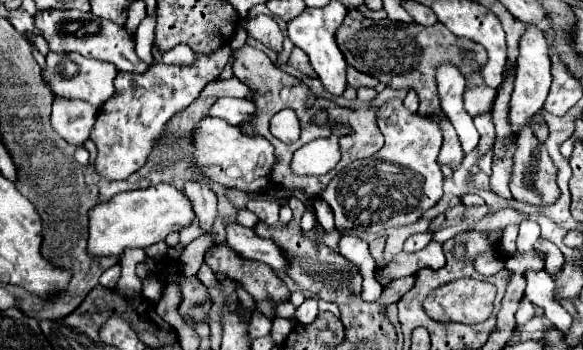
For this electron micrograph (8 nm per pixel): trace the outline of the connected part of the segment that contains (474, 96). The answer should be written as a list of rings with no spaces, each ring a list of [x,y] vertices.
[[[467,86],[465,92],[463,92],[463,104],[465,104],[465,110],[471,114],[471,116],[477,116],[477,114],[485,114],[485,110],[491,110],[489,106],[493,106],[493,94],[495,90],[489,88],[489,86]]]

